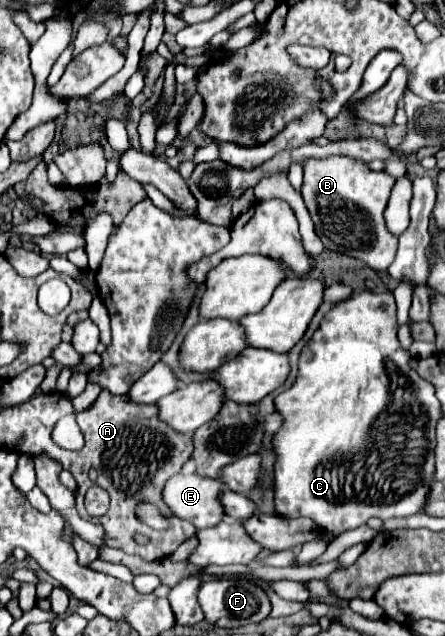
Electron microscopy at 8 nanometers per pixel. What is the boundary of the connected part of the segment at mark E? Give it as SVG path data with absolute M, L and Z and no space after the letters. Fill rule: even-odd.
M176 475L164 487L164 501L172 513L196 525L196 529L214 527L222 521L224 509L218 501L222 483L202 475Z

